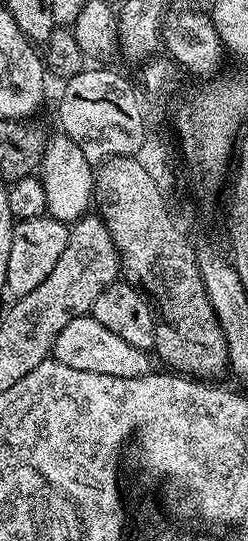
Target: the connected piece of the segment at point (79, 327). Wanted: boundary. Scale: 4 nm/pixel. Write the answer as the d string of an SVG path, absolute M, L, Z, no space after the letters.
M92 314L74 318L68 326L60 330L53 344L52 356L64 366L72 366L72 370L88 370L88 374L112 374L112 378L140 378L152 372L145 349L136 348L130 342L125 342L124 338L117 337L112 330L97 322Z

